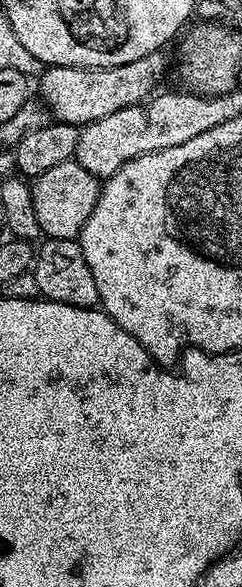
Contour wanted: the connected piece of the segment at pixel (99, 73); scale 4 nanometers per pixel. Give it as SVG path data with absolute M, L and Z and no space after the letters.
M163 51L146 54L134 62L109 68L58 68L45 67L39 77L40 91L38 96L51 112L51 119L61 124L83 126L106 118L117 110L126 110L126 106L143 104L161 87L160 79L164 71L169 71L170 60L164 57Z

